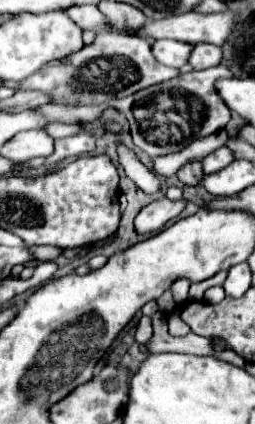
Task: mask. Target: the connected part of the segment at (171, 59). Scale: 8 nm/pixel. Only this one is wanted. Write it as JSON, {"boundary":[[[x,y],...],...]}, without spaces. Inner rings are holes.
{"boundary":[[[156,40],[152,44],[152,52],[154,58],[164,64],[164,66],[172,66],[172,68],[180,68],[188,62],[192,46],[186,42],[178,42],[178,40]]]}

